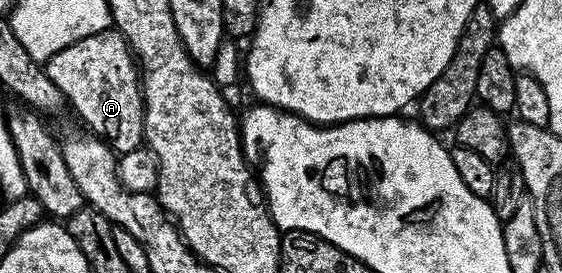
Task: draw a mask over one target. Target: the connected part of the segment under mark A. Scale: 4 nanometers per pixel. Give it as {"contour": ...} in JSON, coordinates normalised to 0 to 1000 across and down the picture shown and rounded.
{"contour":[[[183,110],[110,176],[110,190],[96,190],[96,205],[84,220],[82,253],[89,293],[96,293],[100,319],[114,344],[116,377],[135,399],[137,425],[164,473],[158,480],[169,502],[183,505],[208,568],[251,546],[256,520],[256,333],[249,311],[244,216],[212,110]]]}

